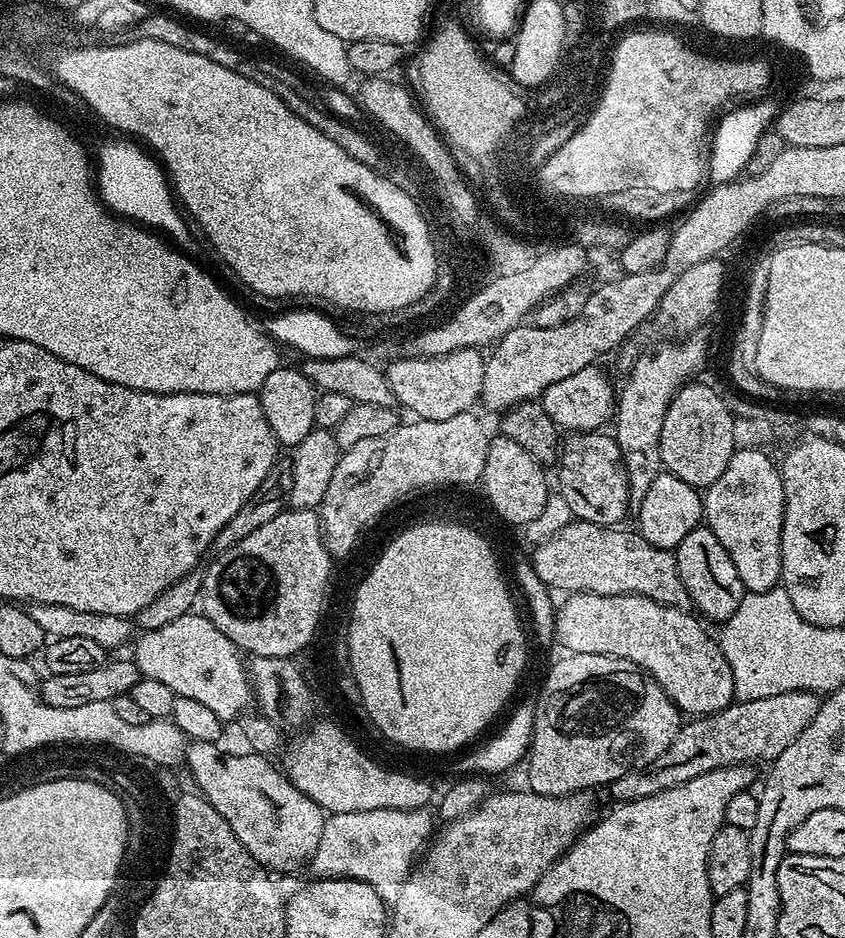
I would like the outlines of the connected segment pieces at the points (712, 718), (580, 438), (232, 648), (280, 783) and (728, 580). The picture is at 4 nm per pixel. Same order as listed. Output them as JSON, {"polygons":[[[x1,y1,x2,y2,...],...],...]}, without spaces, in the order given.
{"polygons":[[[787,692,772,694,770,698,736,700,708,716,689,719,651,770,622,774,622,778,610,786,610,792,616,802,650,798,650,794,670,790,710,770,756,760,776,760,778,754,782,754,782,750,786,750,786,746,814,722,814,714,818,714,821,703,821,697,815,692]],[[598,430,569,435,561,445,557,470,559,491,572,508,575,519,615,527,629,515,629,480,613,435]],[[176,616,173,620,150,629,140,641,138,640,135,641,137,644,134,659,140,668,141,677,149,676,165,686,170,686,170,690,174,690,177,696,195,698,198,702,203,702,210,710,214,710,214,714,218,714,222,722,232,719,235,721,245,711,243,708,247,706,248,700,250,704,250,677,245,661,232,640,226,638,226,634,222,634,222,630,218,630,218,626,214,626,214,622,210,622,207,616]],[[201,740,187,745,186,769,196,779,200,795,226,818,238,842,265,868,288,872,299,864,307,865,322,842,324,809,294,787,267,755,248,750,245,756,223,756,218,749,216,744]],[[701,526,690,530,690,534,682,538,682,542,674,550,674,555,682,586,686,586,688,599,694,608,696,604,695,611,705,621,723,622,730,619,734,610,738,610,738,605,742,603,746,593,742,586,742,578,738,578,738,570,734,566,734,561,730,559,730,554,726,554,722,542,714,538,714,534,707,526]]]}

